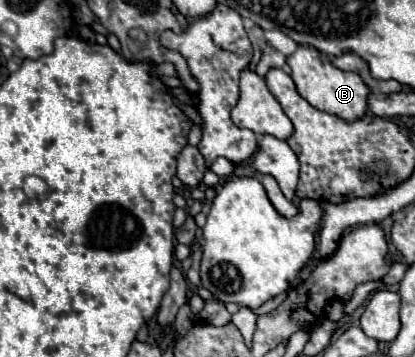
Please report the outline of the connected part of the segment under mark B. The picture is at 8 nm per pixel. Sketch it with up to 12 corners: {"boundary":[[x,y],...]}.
{"boundary":[[301,45],[291,79],[315,109],[353,123],[371,91],[357,73]]}

